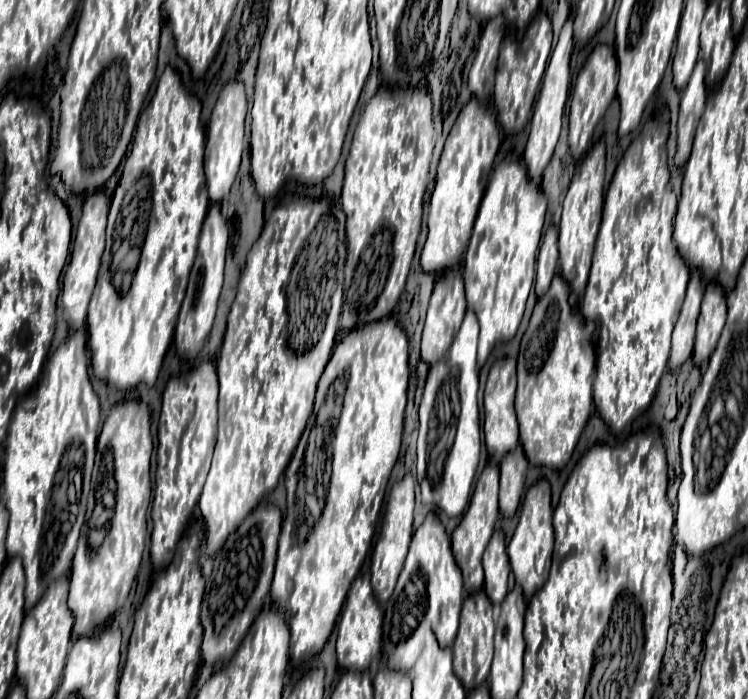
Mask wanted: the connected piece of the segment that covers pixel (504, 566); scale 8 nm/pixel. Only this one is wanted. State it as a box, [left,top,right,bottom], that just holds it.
[483,532,509,604]

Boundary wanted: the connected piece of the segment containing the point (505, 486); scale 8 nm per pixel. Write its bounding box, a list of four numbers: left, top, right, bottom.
[499,446,527,518]

